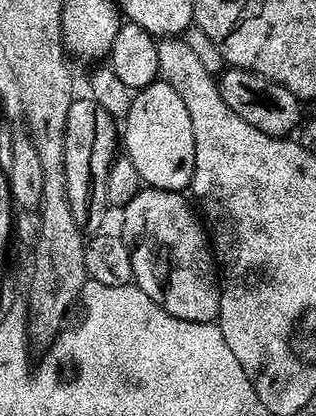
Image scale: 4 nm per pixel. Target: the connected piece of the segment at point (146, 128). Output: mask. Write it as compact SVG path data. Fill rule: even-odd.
M160 80L144 86L133 94L133 103L124 116L123 146L124 157L135 164L135 172L139 172L142 183L146 187L185 192L190 189L195 168L195 132L191 132L191 116L187 116L187 104L179 100L179 92L171 88L171 84Z

